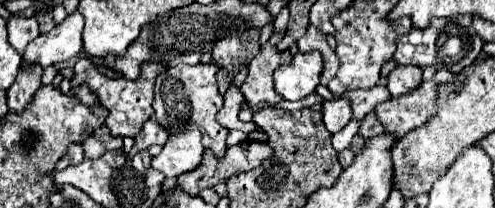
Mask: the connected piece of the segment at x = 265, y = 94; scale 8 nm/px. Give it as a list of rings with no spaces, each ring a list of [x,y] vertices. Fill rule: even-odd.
[[[273,41],[265,43],[261,47],[261,51],[249,63],[249,75],[247,75],[245,83],[241,85],[245,103],[251,109],[257,109],[259,103],[277,105],[283,99],[273,87],[273,71],[291,61],[293,61],[293,55],[289,51],[279,53]]]

